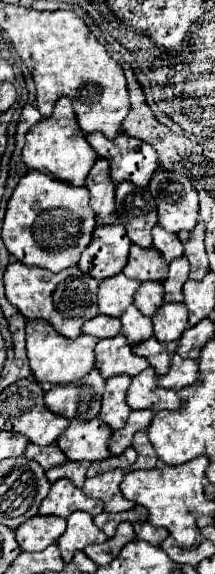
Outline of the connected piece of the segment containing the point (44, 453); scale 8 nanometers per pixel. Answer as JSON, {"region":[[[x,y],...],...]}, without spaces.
{"region":[[[29,444],[25,458],[39,462],[43,466],[43,470],[49,470],[51,466],[61,466],[61,464],[67,462],[65,454],[61,454],[61,450],[57,450],[57,444],[53,444],[53,446],[33,446],[33,444]]]}

